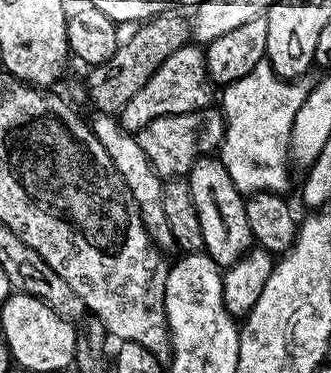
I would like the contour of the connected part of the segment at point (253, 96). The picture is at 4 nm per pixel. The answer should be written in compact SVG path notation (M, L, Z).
M265 61L253 65L253 69L249 73L245 73L245 77L241 77L241 81L233 81L226 84L222 88L223 104L221 110L227 125L227 132L223 134L223 141L219 144L217 152L218 158L223 160L225 169L229 169L229 177L233 177L233 185L237 185L237 189L244 193L254 193L257 191L273 191L276 193L286 192L287 187L287 167L289 168L289 152L291 150L291 130L293 129L293 121L297 117L297 109L301 109L301 105L305 101L309 90L308 84L303 81L292 81L290 79L282 79L277 77L277 73L273 73L273 69Z

